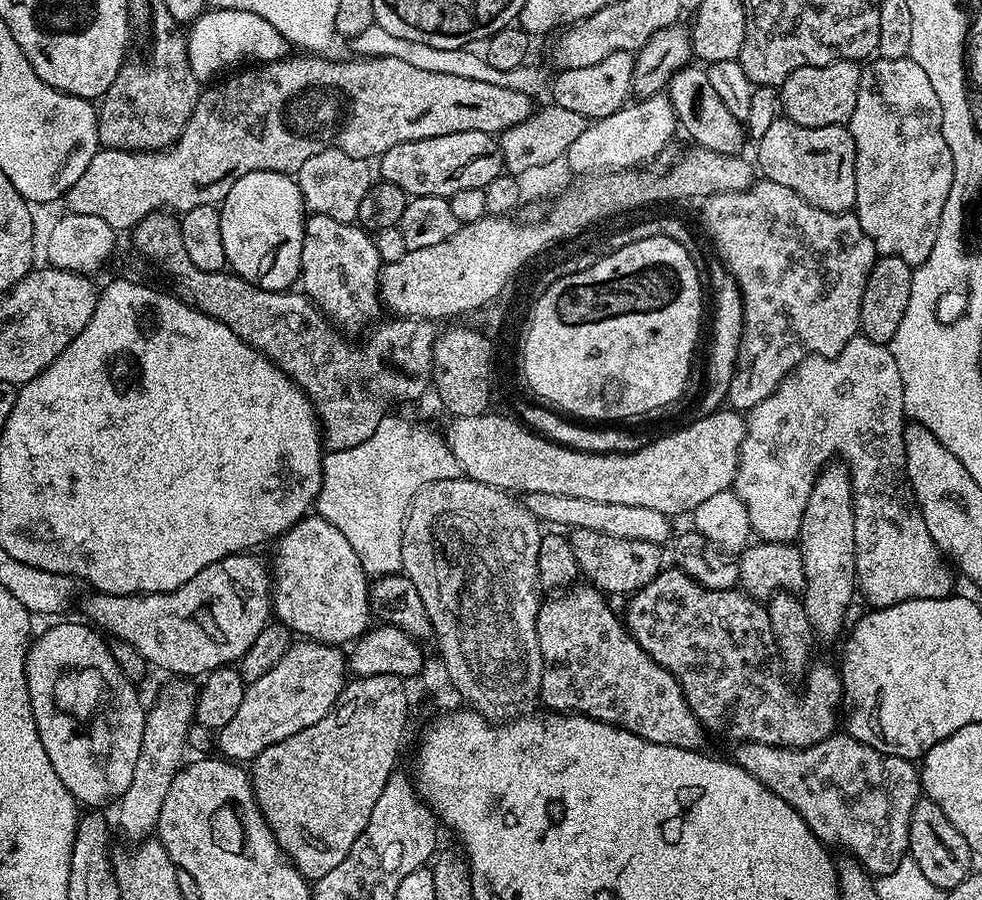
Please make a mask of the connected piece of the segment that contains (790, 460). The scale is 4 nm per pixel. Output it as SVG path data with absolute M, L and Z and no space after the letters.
M858 334L846 342L836 356L807 356L776 387L774 394L766 398L766 402L754 406L746 414L746 435L740 443L734 491L746 506L746 514L750 514L753 533L761 541L770 543L795 541L800 535L802 514L806 510L810 490L814 490L814 482L825 471L826 465L839 457L852 475L859 595L864 595L872 608L885 608L918 598L937 600L953 595L953 569L936 547L934 538L930 538L930 530L926 530L926 522L916 504L916 493L908 483L904 466L905 427L902 374L898 374L898 362L894 362L889 345L870 342L870 338Z

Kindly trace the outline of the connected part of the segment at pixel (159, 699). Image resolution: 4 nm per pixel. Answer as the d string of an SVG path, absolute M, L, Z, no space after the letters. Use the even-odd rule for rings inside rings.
M172 678L169 681L157 694L152 708L150 704L147 709L142 730L142 750L134 766L134 778L130 778L130 786L126 786L115 805L116 820L132 842L139 842L155 833L156 823L162 814L162 802L166 802L166 793L170 790L170 782L174 782L186 760L184 752L188 748L188 732L194 725L198 688L188 678Z

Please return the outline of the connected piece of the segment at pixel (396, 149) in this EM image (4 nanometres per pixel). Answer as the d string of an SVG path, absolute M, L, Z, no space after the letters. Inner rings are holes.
M466 130L458 134L442 134L390 146L378 158L378 176L385 184L398 186L413 196L446 196L458 190L485 188L505 171L500 141L491 132Z

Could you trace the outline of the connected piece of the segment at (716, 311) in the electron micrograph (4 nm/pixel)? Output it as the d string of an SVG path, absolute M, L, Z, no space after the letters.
M713 262L708 272L706 268L706 284L710 289L712 345L708 348L708 365L704 368L704 380L708 385L700 396L700 410L698 410L700 416L709 416L725 407L730 390L730 378L734 378L734 366L738 358L738 346L742 342L742 326L744 325L744 303L740 287L727 268L719 262Z

